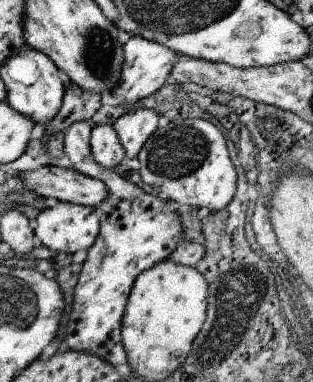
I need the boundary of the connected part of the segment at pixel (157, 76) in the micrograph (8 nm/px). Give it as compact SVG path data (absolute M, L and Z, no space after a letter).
M133 36L125 42L123 46L123 66L121 66L121 82L119 86L115 86L115 90L111 90L111 94L107 96L107 100L119 98L123 102L123 106L133 106L135 102L141 102L143 98L149 98L151 94L155 94L163 84L169 82L171 76L171 68L177 60L177 54L171 48L165 48L163 44L155 44L153 40L145 40L141 36Z

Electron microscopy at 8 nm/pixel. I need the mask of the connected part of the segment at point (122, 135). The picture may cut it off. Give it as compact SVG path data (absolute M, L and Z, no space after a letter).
M151 108L127 110L111 126L119 136L119 142L123 144L127 158L135 158L143 142L159 128L159 114Z

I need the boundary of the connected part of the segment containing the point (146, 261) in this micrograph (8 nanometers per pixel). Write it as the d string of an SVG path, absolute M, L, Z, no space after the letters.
M79 122L63 132L63 152L67 154L73 170L101 180L107 186L107 200L97 206L103 216L99 236L87 250L87 258L81 264L73 306L61 332L61 348L89 352L117 366L127 364L125 348L121 342L121 320L135 278L143 274L143 270L151 270L159 262L165 262L179 246L179 240L185 238L181 236L185 232L181 232L179 216L165 208L167 202L163 198L153 198L151 194L145 194L141 188L121 178L119 172L95 164L91 158L91 130L91 122Z

